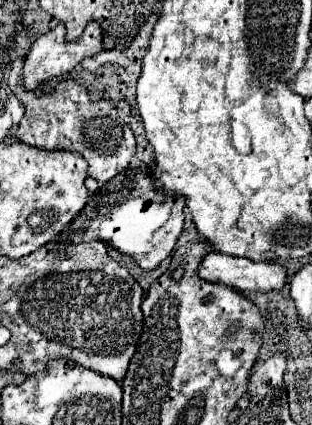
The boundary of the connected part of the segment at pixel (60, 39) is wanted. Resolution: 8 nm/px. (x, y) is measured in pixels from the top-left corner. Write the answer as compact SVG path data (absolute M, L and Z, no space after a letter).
M60 23L60 25L56 25L56 29L50 29L46 35L38 37L30 45L30 51L24 57L24 69L22 69L22 87L26 91L34 91L40 83L72 71L82 59L94 57L96 53L102 51L102 33L100 33L100 25L96 25L96 23L90 23L78 41L70 43L64 39L64 35L66 35L66 29Z

